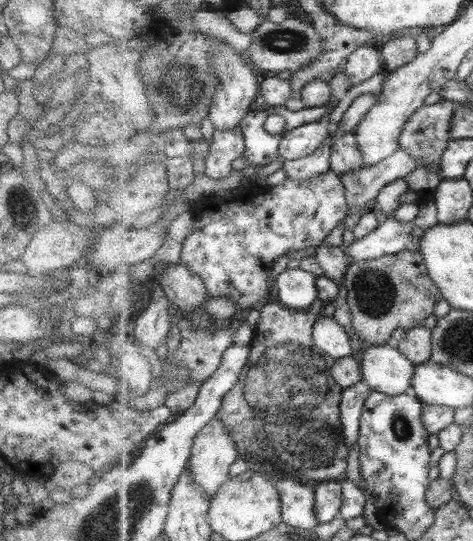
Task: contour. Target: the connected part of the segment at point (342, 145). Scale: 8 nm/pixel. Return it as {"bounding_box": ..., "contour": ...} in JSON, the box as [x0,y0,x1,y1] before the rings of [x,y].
{"bounding_box":[331,128,365,175],"contour":[[[336,128],[332,141],[331,171],[342,175],[365,167],[364,155],[357,141],[355,133],[344,133]]]}

